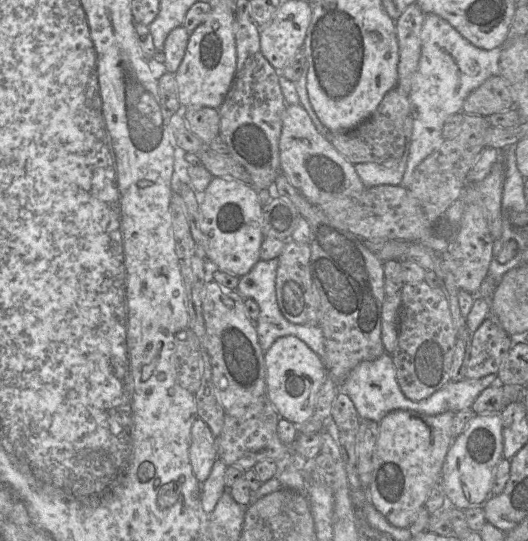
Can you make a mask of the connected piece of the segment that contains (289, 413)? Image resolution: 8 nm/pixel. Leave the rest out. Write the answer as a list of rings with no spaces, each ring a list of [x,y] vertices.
[[[293,335],[277,338],[264,352],[266,394],[280,417],[297,427],[314,414],[317,394],[327,377],[323,360],[305,342]]]

